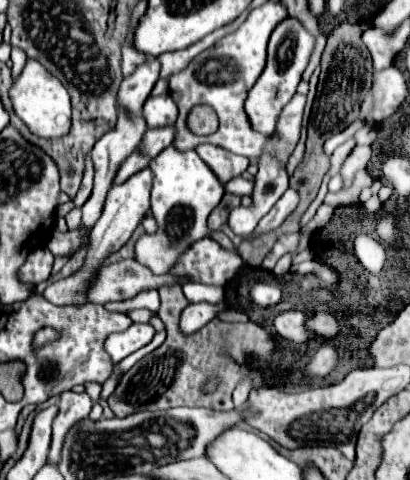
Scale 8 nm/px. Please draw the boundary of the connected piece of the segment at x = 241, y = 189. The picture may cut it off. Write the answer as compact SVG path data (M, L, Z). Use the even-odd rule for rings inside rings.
M236 177L236 179L228 181L224 187L226 187L228 193L234 193L234 195L250 195L250 197L252 197L254 181L248 181L248 179L244 179L244 177Z

